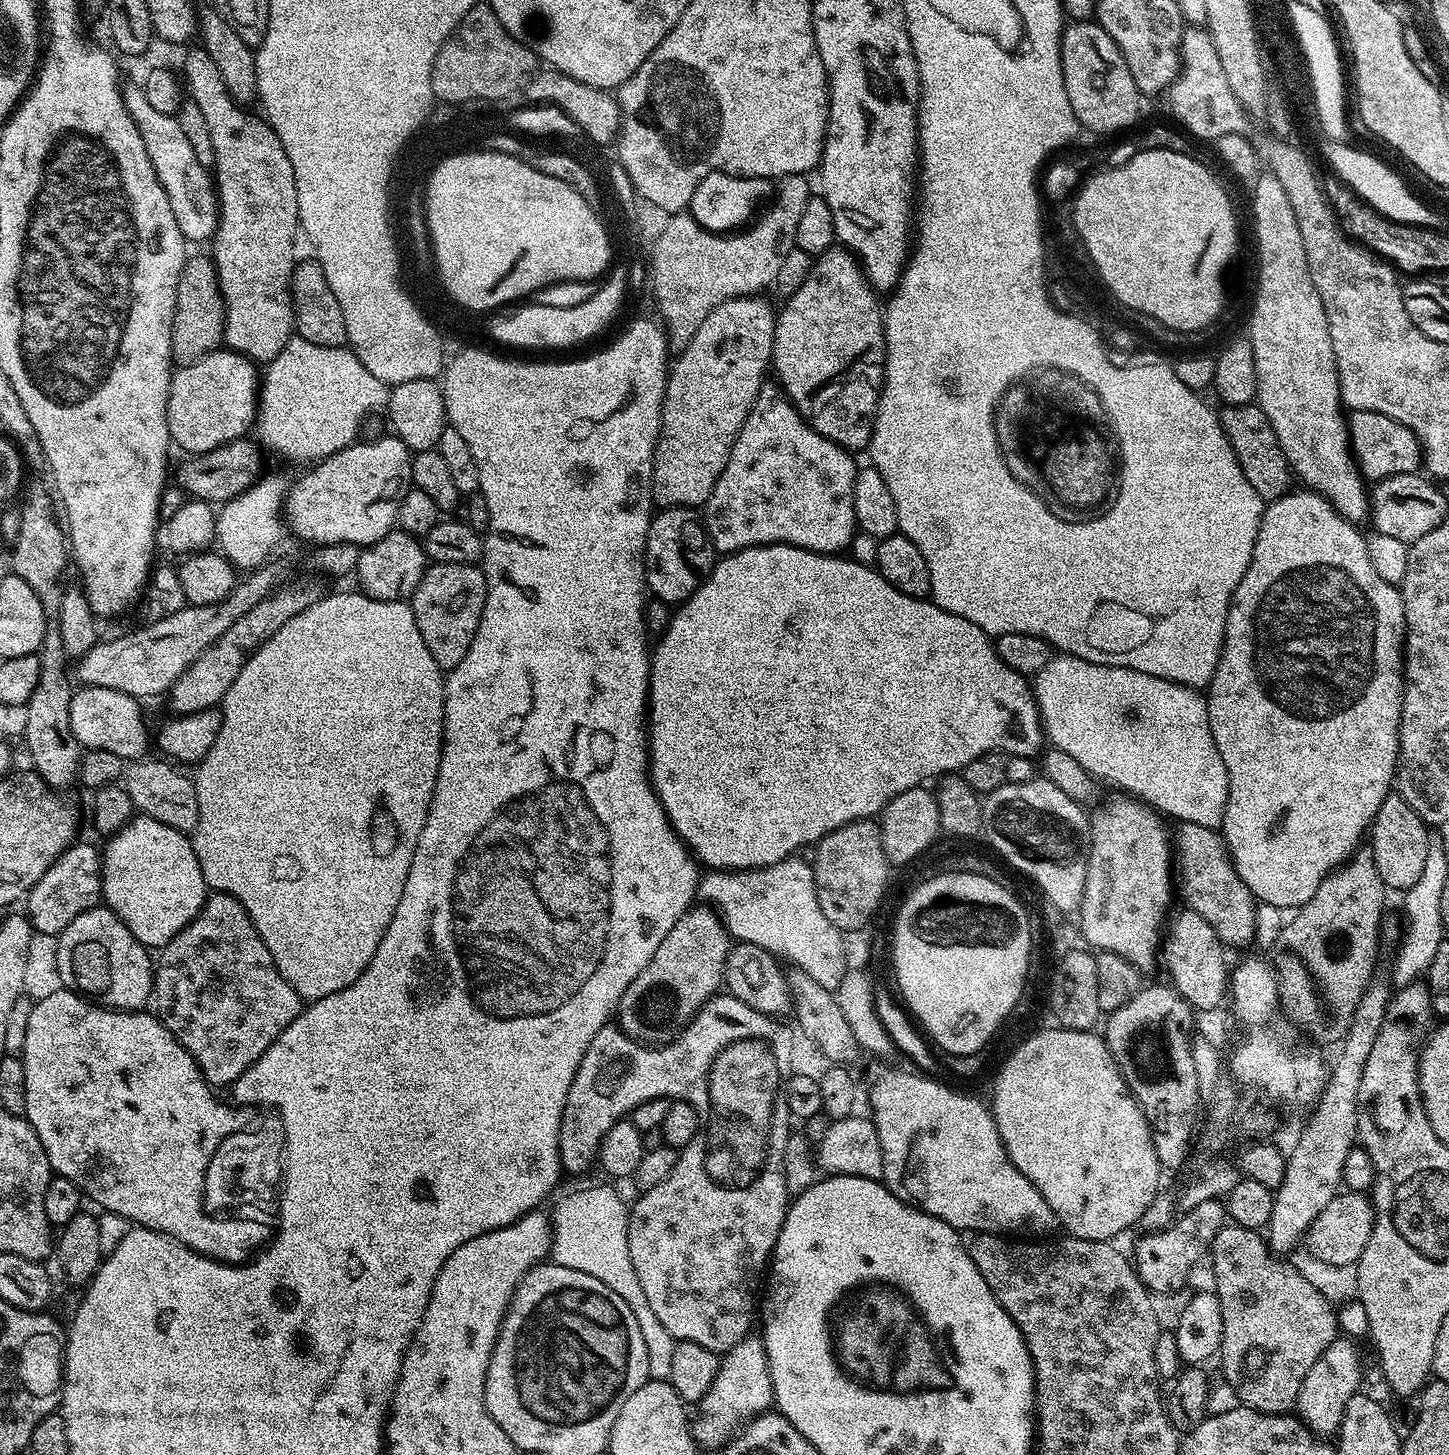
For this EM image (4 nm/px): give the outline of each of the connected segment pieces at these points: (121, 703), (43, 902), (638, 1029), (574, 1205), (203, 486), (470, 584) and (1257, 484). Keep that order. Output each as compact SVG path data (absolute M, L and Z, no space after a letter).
M79 687L72 695L69 708L69 726L73 738L83 749L112 752L123 760L142 760L149 753L152 738L144 722L141 701L109 687Z
M73 843L59 855L53 864L47 868L47 872L41 876L40 882L36 883L26 896L28 909L26 909L33 929L37 933L59 935L61 930L69 925L70 921L84 913L86 909L97 907L103 897L103 859L99 847L90 844Z
M700 907L704 908L689 908L670 926L670 934L654 950L654 958L646 962L642 974L622 994L618 1027L639 1044L669 1044L687 1028L700 1007L721 991L730 937L719 915L711 907Z
M596 1184L593 1188L580 1188L577 1192L568 1192L556 1204L556 1209L551 1209L550 1223L552 1226L551 1263L566 1266L570 1270L582 1270L582 1274L590 1274L598 1278L598 1282L606 1282L610 1290L614 1290L634 1310L634 1318L638 1318L638 1326L642 1330L642 1342L646 1342L646 1366L648 1374L654 1380L667 1380L670 1378L674 1346L678 1341L672 1337L670 1330L658 1322L654 1310L650 1310L650 1302L646 1302L646 1294L642 1291L642 1282L635 1277L634 1266L631 1264L630 1246L627 1242L627 1226L629 1205L624 1205L624 1200L612 1188L604 1184Z
M250 438L232 440L229 444L218 446L209 452L198 452L187 457L180 469L175 469L175 483L191 499L205 500L213 506L223 506L228 501L240 496L260 479L264 468L264 456L261 445Z
M475 563L435 564L425 567L422 582L410 597L414 622L418 622L418 634L426 642L426 650L434 654L441 670L451 670L466 658L474 642L474 634L480 625L488 587L484 573Z
M1255 403L1230 404L1223 410L1225 412L1221 411L1219 413L1220 424L1224 428L1226 438L1234 450L1238 466L1242 466L1242 474L1246 478L1246 482L1250 482L1250 486L1254 486L1254 490L1259 494L1261 500L1265 502L1277 500L1279 496L1289 491L1290 484L1288 484L1288 476L1290 480L1290 469L1288 461L1284 459L1282 450L1278 446L1278 438L1270 426L1266 414Z

